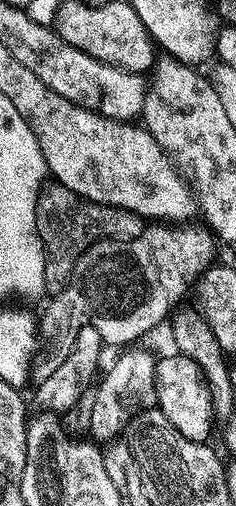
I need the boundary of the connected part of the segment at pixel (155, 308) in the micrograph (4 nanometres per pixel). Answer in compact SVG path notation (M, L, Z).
M158 223L155 224L158 225L155 229L143 228L135 237L123 241L99 239L87 247L86 258L77 266L72 280L63 285L51 300L54 302L43 311L42 317L40 313L40 348L34 355L34 364L30 371L31 382L37 383L48 379L48 375L52 375L52 371L56 371L56 367L60 367L60 363L64 363L64 359L72 351L76 335L80 335L82 328L93 321L96 322L102 340L107 346L126 347L137 342L134 341L137 337L152 332L169 315L174 301L180 300L185 295L186 288L189 285L191 288L196 279L216 261L215 234L205 224L202 224L203 226L184 224L188 223Z

